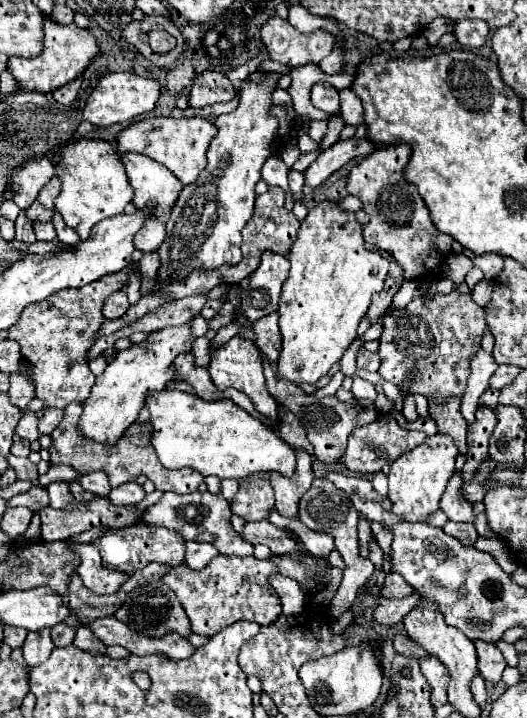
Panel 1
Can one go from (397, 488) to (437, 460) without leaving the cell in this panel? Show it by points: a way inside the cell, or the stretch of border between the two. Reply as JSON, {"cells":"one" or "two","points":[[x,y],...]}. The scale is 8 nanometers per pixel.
{"cells":"one","points":[[415,478]]}

